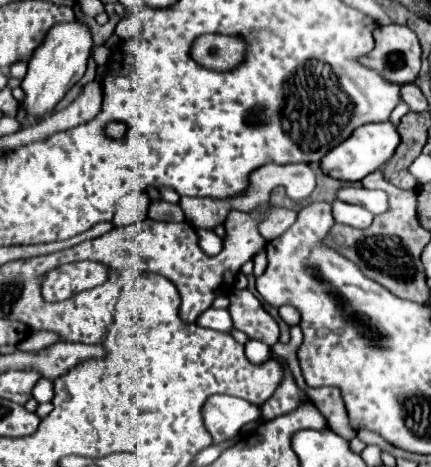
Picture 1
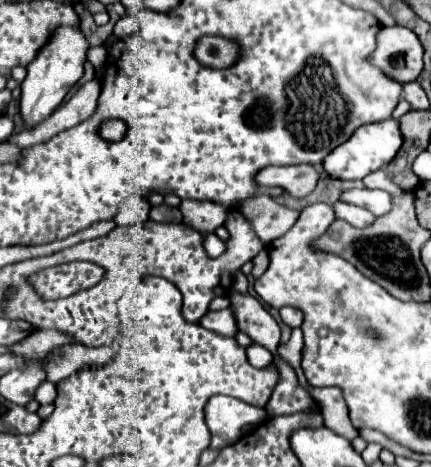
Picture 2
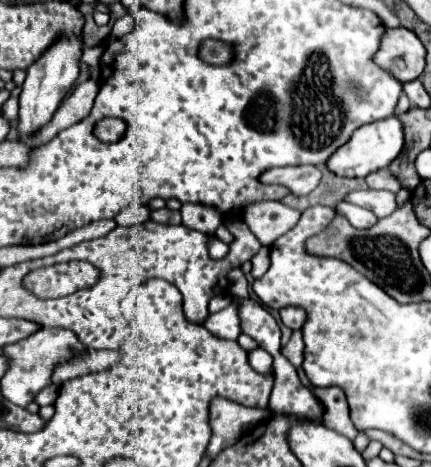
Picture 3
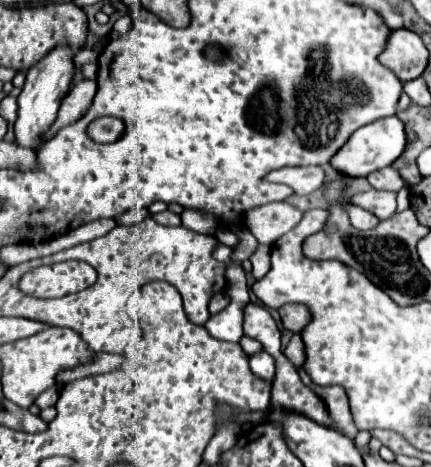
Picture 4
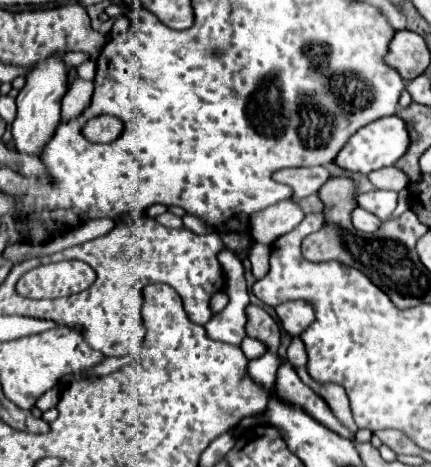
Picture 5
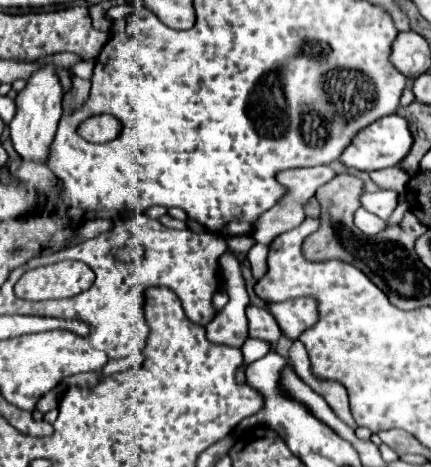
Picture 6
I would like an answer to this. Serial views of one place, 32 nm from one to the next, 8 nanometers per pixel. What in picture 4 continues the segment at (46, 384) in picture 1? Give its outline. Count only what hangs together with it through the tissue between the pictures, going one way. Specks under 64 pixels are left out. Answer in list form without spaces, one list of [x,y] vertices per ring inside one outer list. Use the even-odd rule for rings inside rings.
[[[52,386],[52,388],[48,388],[46,392],[42,392],[42,394],[38,396],[36,406],[38,406],[40,410],[42,410],[42,408],[48,408],[48,406],[54,406],[56,400],[58,400],[58,396],[60,396],[60,388],[58,388],[58,386]]]

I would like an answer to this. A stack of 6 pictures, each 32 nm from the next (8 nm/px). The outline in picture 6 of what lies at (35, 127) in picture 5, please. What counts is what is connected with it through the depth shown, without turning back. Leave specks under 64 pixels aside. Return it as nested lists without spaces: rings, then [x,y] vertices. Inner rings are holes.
[[[42,64],[42,68],[28,80],[26,88],[16,96],[16,116],[10,122],[10,140],[14,150],[24,160],[40,164],[48,162],[48,152],[62,116],[62,86],[56,76],[56,70],[56,66]]]

